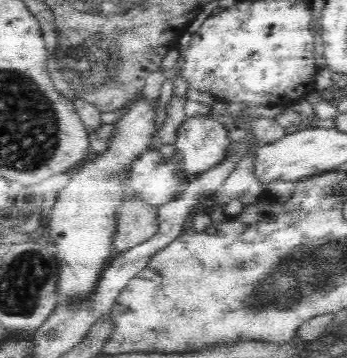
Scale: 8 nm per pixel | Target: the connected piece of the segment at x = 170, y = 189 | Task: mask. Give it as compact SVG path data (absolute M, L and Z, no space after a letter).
M157 146L147 150L131 170L127 192L137 191L156 206L169 202L181 191L181 178L188 177L181 156L177 150L165 156Z

